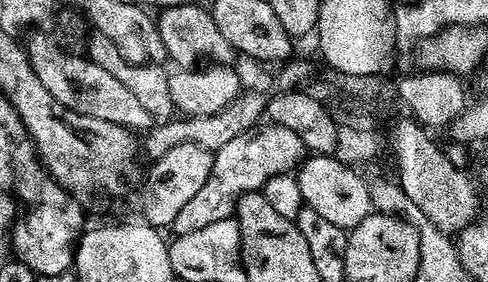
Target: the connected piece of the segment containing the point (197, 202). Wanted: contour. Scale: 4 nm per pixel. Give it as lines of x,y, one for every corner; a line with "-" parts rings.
271,122
257,126
250,132
240,132
238,138
226,142
226,146
215,149
210,166
210,178
194,193
194,198
178,210
178,218
170,225
176,236
190,234
192,230
202,230
202,226
211,226
213,222
233,219
236,215
236,204
248,192
263,189
270,178
283,172
292,172
305,159
306,149
302,138

